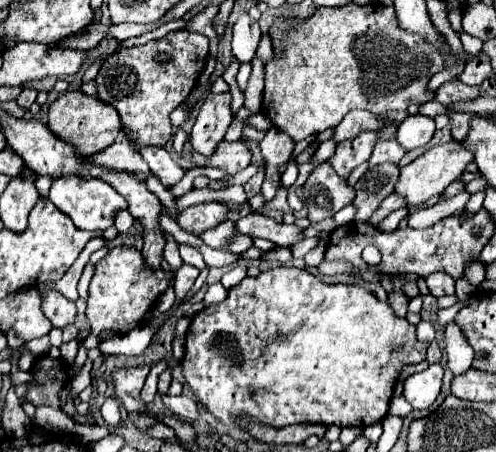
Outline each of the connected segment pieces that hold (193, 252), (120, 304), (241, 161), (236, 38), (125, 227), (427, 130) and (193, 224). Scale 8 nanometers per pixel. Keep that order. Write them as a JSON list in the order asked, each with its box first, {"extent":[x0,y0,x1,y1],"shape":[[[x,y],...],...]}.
[{"extent":[179,244,205,270],"shape":[[[181,244],[181,246],[179,246],[179,254],[181,254],[181,260],[183,260],[185,264],[197,266],[199,270],[205,266],[201,252],[199,252],[197,248],[193,248],[193,246],[185,246],[185,244]]]},{"extent":[87,246,171,334],"shape":[[[115,246],[109,254],[95,264],[95,274],[89,284],[89,300],[87,300],[87,320],[91,324],[91,334],[99,334],[101,330],[117,330],[121,334],[129,332],[137,324],[147,320],[155,306],[159,294],[167,290],[171,282],[171,274],[165,270],[151,270],[143,264],[143,256],[133,246]]]},{"extent":[193,140,251,174],"shape":[[[243,140],[239,142],[221,142],[217,150],[211,156],[199,156],[199,152],[193,152],[193,162],[197,166],[213,166],[221,168],[227,174],[237,174],[251,162],[251,152]]]},{"extent":[233,14,261,62],"shape":[[[243,14],[233,26],[233,56],[239,62],[251,62],[261,40],[261,30],[255,20]]]},{"extent":[114,210,134,233],"shape":[[[122,210],[117,213],[114,226],[117,228],[119,233],[125,233],[131,228],[133,220],[134,218],[128,210]]]},{"extent":[397,114,435,152],"shape":[[[415,114],[415,116],[407,116],[401,122],[399,132],[397,132],[397,142],[409,152],[413,148],[429,144],[429,140],[433,138],[433,134],[435,134],[435,122],[433,122],[433,118]]]},{"extent":[177,202,229,236],"shape":[[[207,202],[207,204],[197,204],[187,210],[183,210],[177,216],[177,224],[195,236],[201,236],[207,228],[215,228],[223,220],[227,220],[229,208],[219,202]]]}]

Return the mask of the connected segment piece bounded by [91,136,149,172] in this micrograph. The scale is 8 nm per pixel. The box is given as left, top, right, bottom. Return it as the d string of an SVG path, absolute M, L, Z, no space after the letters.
M125 136L115 140L109 148L91 156L91 164L103 164L103 168L117 168L121 172L149 172L147 162L135 152Z

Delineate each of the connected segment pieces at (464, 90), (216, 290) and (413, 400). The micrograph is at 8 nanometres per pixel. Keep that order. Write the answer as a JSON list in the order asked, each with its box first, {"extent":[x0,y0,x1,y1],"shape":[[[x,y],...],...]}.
[{"extent":[435,82,479,106],"shape":[[[463,82],[441,84],[435,92],[435,100],[443,106],[451,106],[451,104],[461,102],[461,100],[473,100],[477,96],[479,96],[479,88],[477,86],[465,86]]]},{"extent":[203,282,228,306],"shape":[[[220,282],[215,283],[208,288],[203,301],[206,306],[218,304],[225,300],[225,298],[227,297],[227,293],[228,291]]]},{"extent":[403,364,443,410],"shape":[[[429,364],[429,368],[425,368],[423,372],[407,376],[403,380],[405,400],[415,410],[429,408],[441,390],[441,378],[443,378],[443,368],[439,364]]]}]

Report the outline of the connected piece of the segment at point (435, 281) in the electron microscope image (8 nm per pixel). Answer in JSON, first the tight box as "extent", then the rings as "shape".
{"extent":[425,272,455,296],"shape":[[[433,272],[431,276],[425,278],[429,290],[433,296],[445,296],[445,294],[455,294],[455,280],[447,276],[445,272]]]}

